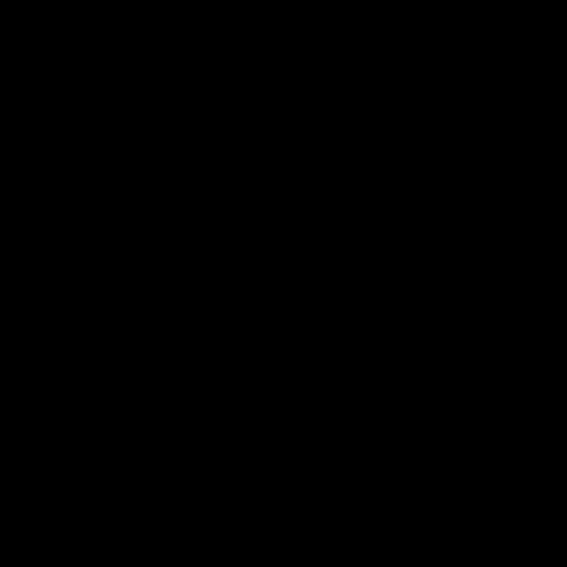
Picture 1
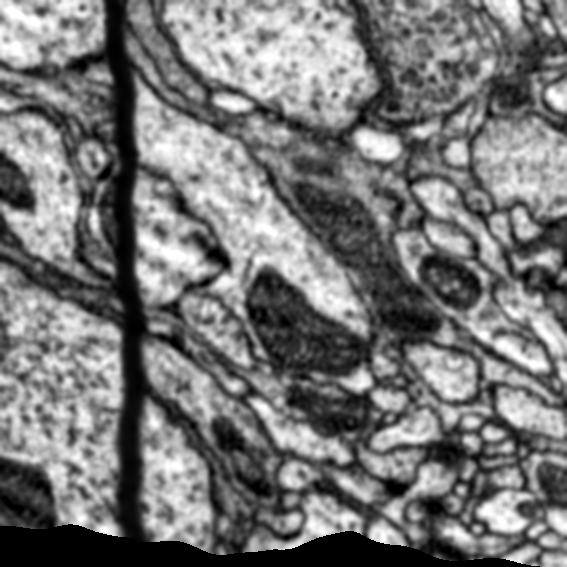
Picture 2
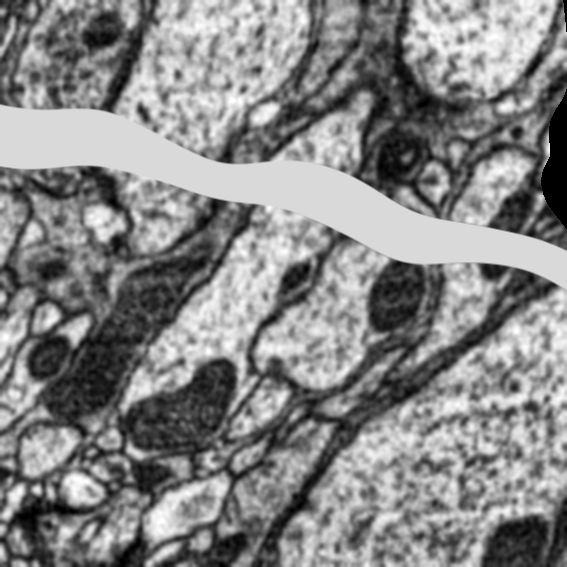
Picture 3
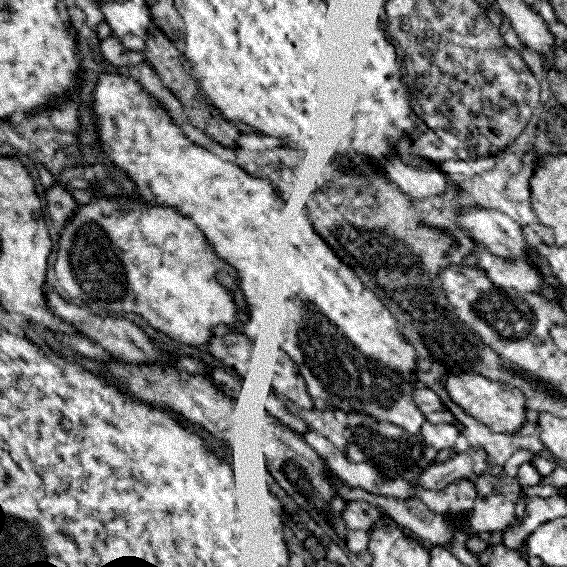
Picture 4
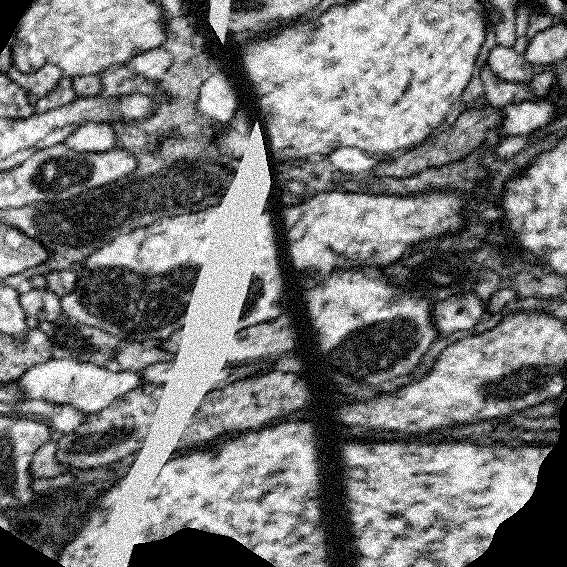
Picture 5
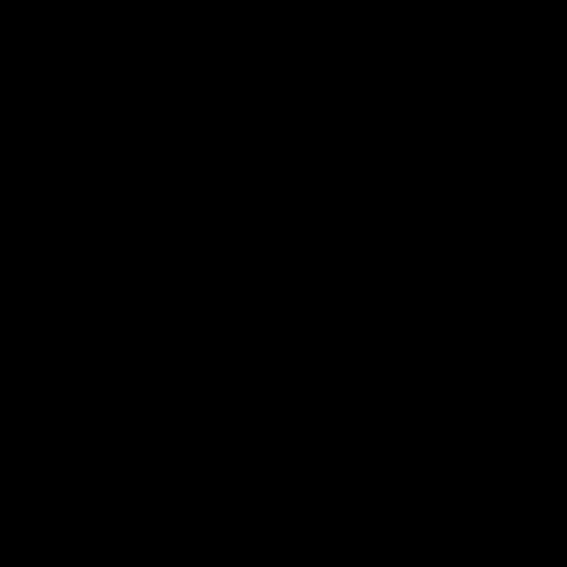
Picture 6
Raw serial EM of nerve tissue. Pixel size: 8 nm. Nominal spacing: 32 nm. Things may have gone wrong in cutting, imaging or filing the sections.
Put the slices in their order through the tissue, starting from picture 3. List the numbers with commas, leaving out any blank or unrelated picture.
3, 5, 2, 4

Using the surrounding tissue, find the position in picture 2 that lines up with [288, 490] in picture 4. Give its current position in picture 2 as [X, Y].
[216, 447]

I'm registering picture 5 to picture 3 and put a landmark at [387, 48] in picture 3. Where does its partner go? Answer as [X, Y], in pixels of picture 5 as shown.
[487, 185]

